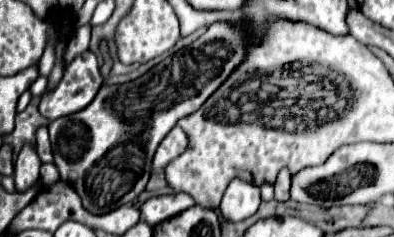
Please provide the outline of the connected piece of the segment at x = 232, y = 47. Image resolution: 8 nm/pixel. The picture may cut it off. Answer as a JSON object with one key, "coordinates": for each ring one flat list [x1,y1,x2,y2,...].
{"coordinates":[[215,23,193,45,167,57,139,79,123,85,103,83,85,109,49,123,59,175,75,185,87,211,95,215,109,213,131,203,145,189,159,143,179,117,199,109,229,77,231,69,243,61,243,45,239,29]]}

